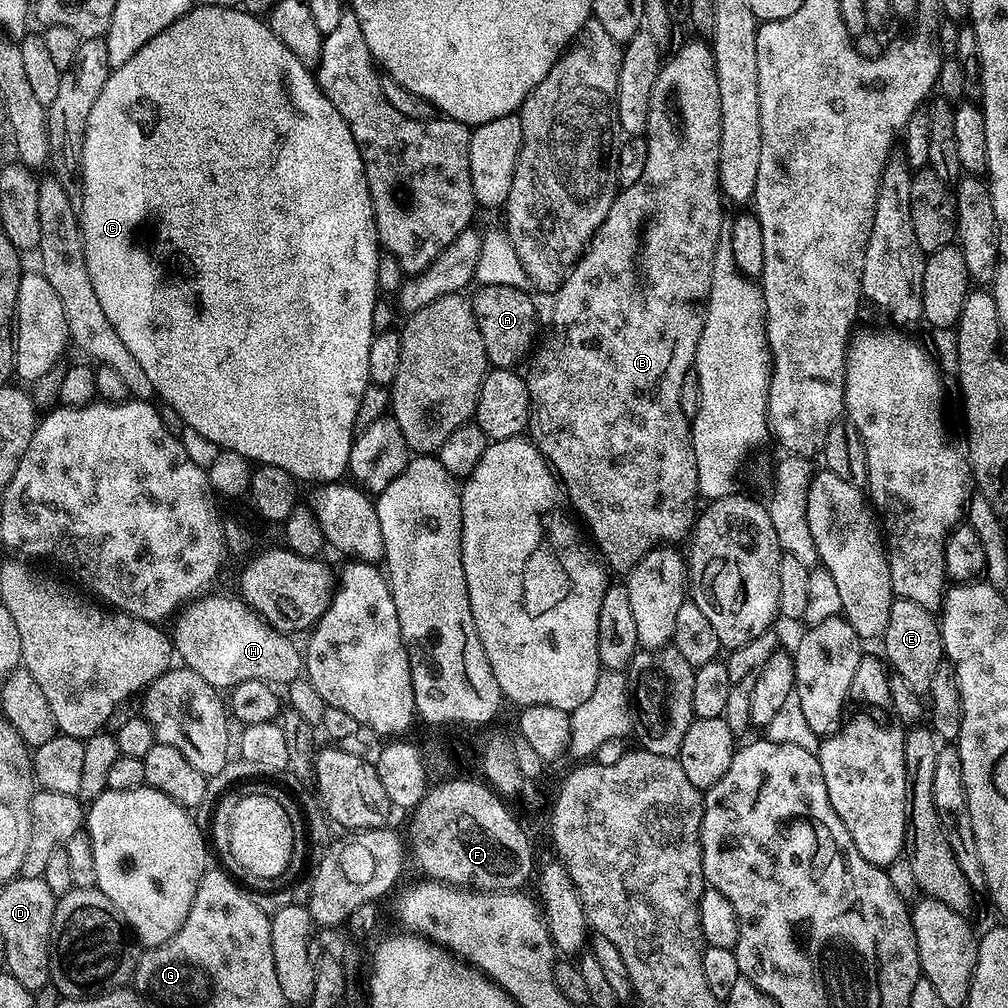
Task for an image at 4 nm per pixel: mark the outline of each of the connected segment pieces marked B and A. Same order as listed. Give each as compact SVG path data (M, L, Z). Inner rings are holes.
M707 39L688 40L672 57L660 65L649 98L649 120L646 131L646 166L642 169L642 178L634 186L617 191L616 200L610 206L602 226L594 233L585 248L583 256L569 270L559 288L555 289L556 301L552 304L552 325L548 328L548 337L544 345L535 349L531 357L526 379L528 381L528 426L530 439L536 449L544 456L549 468L558 477L566 500L580 511L582 519L588 523L592 536L596 539L595 547L600 547L599 555L603 563L613 573L627 574L650 549L663 542L676 542L691 533L698 515L696 500L698 490L698 462L694 462L692 445L692 425L679 405L682 380L696 363L698 338L702 338L704 314L710 294L710 282L714 274L714 258L722 239L720 227L724 216L720 213L722 197L720 195L720 107L718 106L718 74L712 53L712 45Z
M481 287L478 291L480 292L476 296L473 295L472 308L475 310L475 320L478 322L479 333L482 334L489 365L495 368L515 369L518 366L516 364L529 357L536 344L534 340L538 322L534 302L525 289L516 287Z

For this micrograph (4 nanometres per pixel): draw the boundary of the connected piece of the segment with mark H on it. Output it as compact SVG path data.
M201 595L175 617L174 652L183 667L202 674L217 690L230 690L242 682L264 680L286 686L305 673L303 651L285 633L267 626L243 599Z

